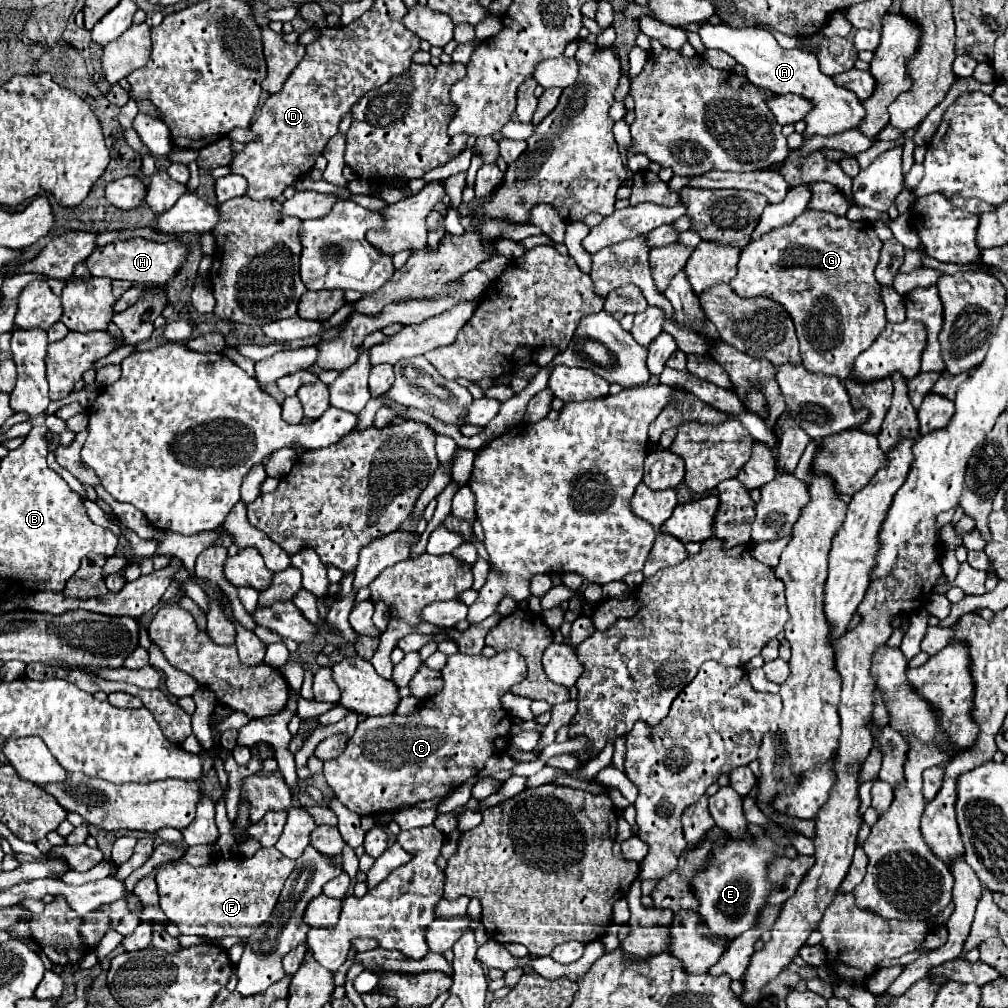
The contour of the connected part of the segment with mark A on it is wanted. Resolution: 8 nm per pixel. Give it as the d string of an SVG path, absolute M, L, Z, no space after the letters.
M704 21L698 29L698 35L708 49L720 49L732 55L746 69L746 77L754 85L764 87L777 95L795 93L810 99L814 103L814 109L804 119L808 125L806 135L832 135L832 133L852 129L862 121L864 109L860 99L848 89L838 87L832 81L832 77L826 77L818 69L818 59L814 57L814 53L802 49L790 49L790 51L782 49L774 39L774 35L760 27L734 29L728 25L712 25Z

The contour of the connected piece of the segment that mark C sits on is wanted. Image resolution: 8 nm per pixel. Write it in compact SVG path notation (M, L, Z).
M517 651L496 653L486 659L484 655L462 655L454 653L448 657L444 669L440 671L444 679L444 689L426 699L424 707L412 715L388 715L388 717L368 717L358 723L356 733L348 739L344 753L338 759L324 763L324 777L340 803L358 815L376 815L386 811L398 811L404 807L414 807L420 801L442 797L448 791L460 787L468 777L474 777L484 767L486 759L492 755L502 755L510 739L510 713L502 709L500 697L518 681L526 677L526 663Z

